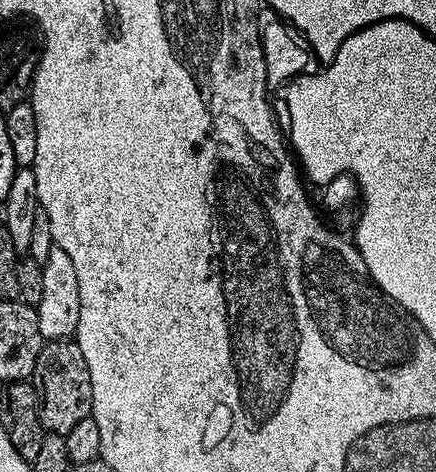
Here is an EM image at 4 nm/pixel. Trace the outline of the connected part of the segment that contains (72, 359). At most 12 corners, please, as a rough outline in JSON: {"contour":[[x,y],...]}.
{"contour":[[75,339],[41,346],[38,418],[63,437],[92,414],[90,370]]}

